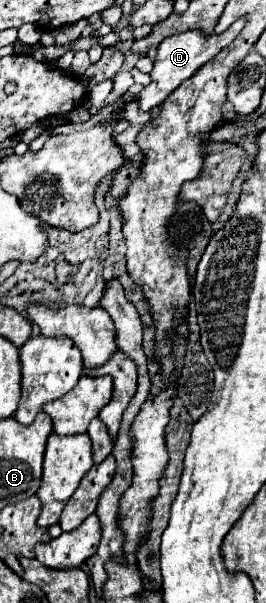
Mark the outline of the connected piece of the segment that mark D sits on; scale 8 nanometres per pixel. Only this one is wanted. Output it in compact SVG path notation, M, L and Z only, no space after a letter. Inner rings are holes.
M237 20L227 32L223 32L219 36L205 36L203 32L193 30L193 32L183 32L183 34L175 34L175 36L165 38L157 48L155 64L153 64L153 70L149 72L151 84L145 86L137 96L139 110L149 112L151 108L159 106L173 90L177 90L187 78L191 78L203 64L213 60L227 44L231 44L231 40L235 40L235 36L243 30L243 26L245 26L245 20Z

